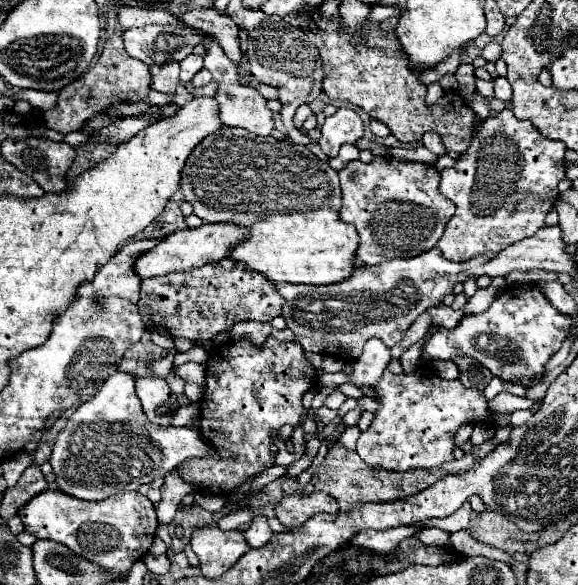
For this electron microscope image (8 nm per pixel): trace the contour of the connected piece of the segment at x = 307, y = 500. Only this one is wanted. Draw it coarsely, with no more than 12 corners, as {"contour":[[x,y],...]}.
{"contour":[[287,495],[273,507],[287,529],[311,515],[339,511],[331,495]]}

